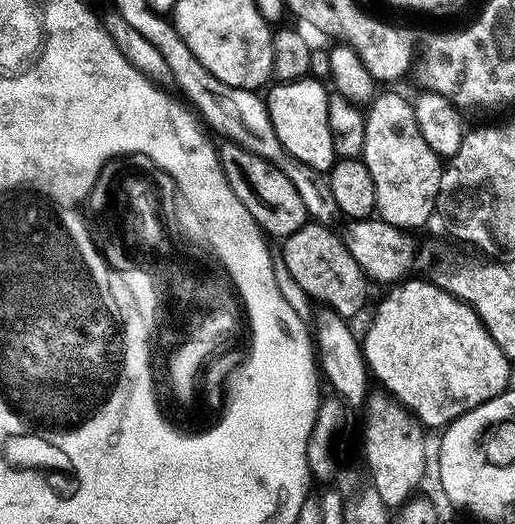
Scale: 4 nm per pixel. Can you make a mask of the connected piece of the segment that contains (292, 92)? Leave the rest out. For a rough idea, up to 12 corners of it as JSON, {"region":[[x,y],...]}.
{"region":[[274,83],[264,100],[284,151],[329,174],[330,93]]}

